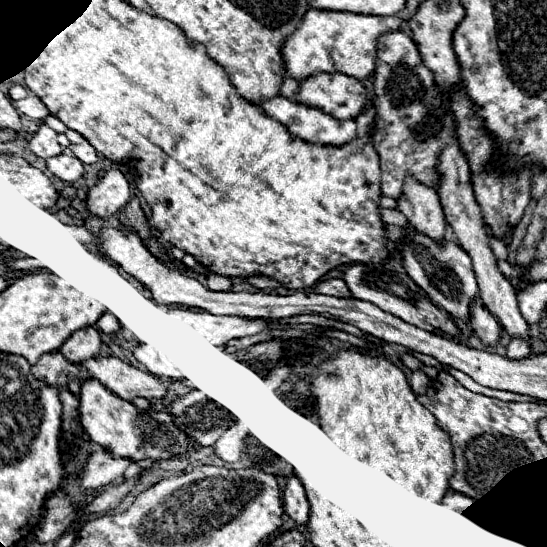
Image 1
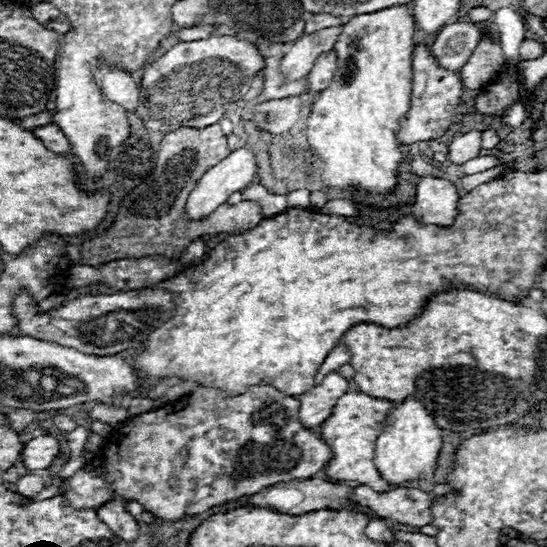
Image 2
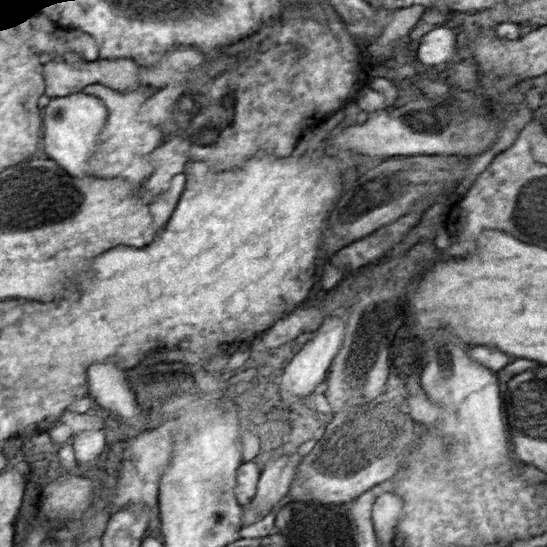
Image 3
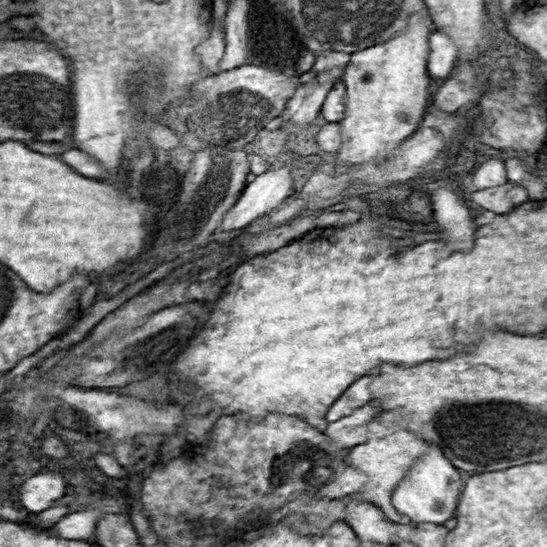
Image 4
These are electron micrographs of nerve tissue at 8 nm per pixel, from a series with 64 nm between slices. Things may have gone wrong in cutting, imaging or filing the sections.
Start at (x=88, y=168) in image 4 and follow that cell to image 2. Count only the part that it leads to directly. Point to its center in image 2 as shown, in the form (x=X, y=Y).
(x=54, y=139)

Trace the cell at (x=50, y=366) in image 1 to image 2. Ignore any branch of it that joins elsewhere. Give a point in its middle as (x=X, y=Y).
(x=316, y=23)

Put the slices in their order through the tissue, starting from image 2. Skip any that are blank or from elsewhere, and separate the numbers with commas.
2, 3, 4, 1

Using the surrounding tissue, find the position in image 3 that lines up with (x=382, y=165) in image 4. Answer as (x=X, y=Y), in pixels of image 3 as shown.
(x=191, y=429)

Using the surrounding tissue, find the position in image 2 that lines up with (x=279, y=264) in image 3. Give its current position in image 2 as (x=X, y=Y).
(x=241, y=276)

